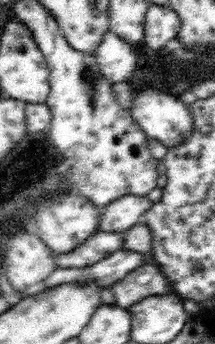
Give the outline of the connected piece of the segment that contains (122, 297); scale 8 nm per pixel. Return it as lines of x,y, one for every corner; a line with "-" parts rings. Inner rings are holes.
143,264
125,278
109,286
115,292
116,302
124,309
144,298
173,292
172,285
157,264

